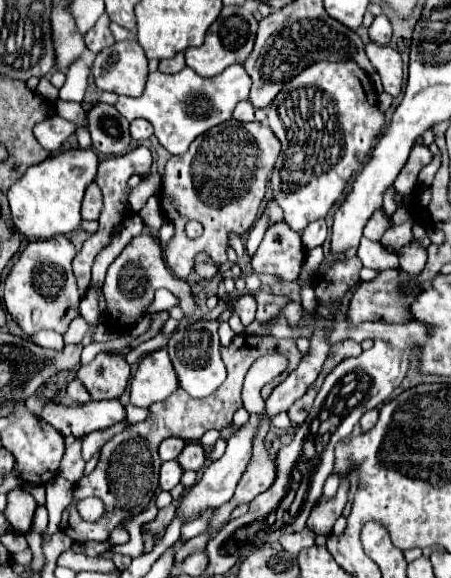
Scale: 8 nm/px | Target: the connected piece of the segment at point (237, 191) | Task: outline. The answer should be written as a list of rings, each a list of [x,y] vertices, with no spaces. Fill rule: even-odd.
[[[234,118],[226,120],[224,124],[218,124],[204,134],[200,134],[192,144],[190,150],[184,156],[172,156],[166,164],[164,176],[162,176],[162,196],[172,202],[172,206],[178,210],[178,236],[174,236],[164,248],[164,258],[178,278],[186,278],[190,270],[194,268],[194,256],[198,252],[208,252],[216,264],[226,262],[226,248],[228,248],[228,234],[244,234],[246,230],[252,228],[252,224],[258,218],[260,204],[266,194],[268,178],[272,176],[274,164],[280,156],[280,142],[276,134],[262,122],[238,122]],[[196,220],[204,226],[204,234],[198,238],[188,238],[186,236],[186,222]]]

